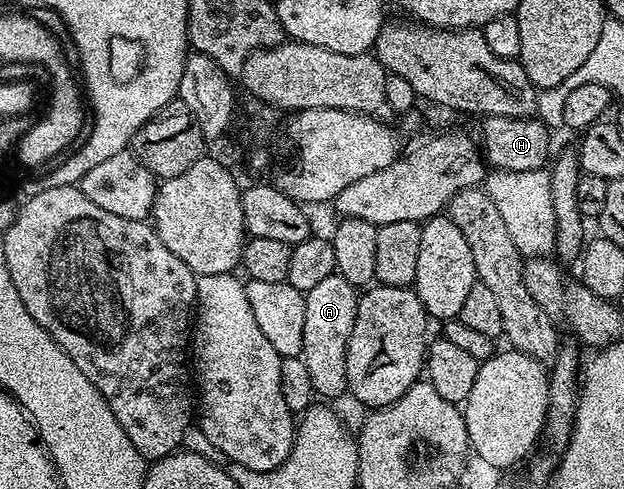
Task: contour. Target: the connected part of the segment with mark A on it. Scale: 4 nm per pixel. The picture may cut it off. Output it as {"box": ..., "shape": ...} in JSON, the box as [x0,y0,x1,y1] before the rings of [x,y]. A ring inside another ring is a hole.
{"box":[299,273,359,401],"shape":[[[339,273],[327,277],[324,281],[319,281],[315,289],[304,292],[305,312],[303,313],[303,349],[299,358],[307,365],[307,373],[311,377],[311,385],[314,392],[322,400],[334,401],[342,394],[348,392],[349,382],[347,381],[347,345],[351,337],[351,329],[355,325],[357,316],[357,300],[359,298],[358,288],[351,285]]]}

